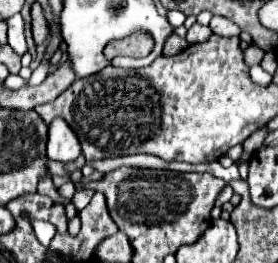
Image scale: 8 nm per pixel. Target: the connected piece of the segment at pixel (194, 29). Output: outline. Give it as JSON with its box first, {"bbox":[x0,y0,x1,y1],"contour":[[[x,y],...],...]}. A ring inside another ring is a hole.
{"bbox":[185,22,212,45],"contour":[[[196,22],[191,28],[187,30],[185,39],[189,45],[192,45],[200,42],[206,42],[206,40],[210,38],[210,34],[212,34],[210,26],[204,26]]]}

